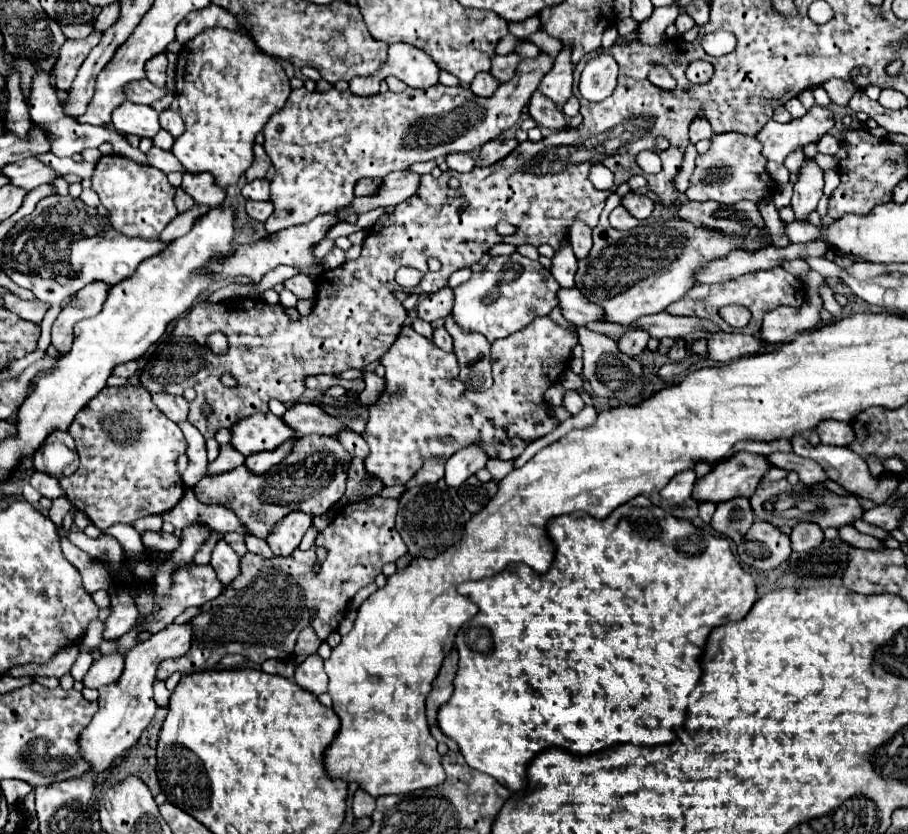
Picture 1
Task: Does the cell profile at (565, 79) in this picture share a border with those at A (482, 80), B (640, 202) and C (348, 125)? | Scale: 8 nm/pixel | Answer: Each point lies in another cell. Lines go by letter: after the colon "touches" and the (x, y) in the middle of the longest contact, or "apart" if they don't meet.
A: apart
B: apart
C: touches (546, 73)

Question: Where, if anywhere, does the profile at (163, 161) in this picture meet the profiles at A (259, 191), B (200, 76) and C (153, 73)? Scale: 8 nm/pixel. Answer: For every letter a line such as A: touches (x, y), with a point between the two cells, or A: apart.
A: apart
B: touches (178, 160)
C: apart

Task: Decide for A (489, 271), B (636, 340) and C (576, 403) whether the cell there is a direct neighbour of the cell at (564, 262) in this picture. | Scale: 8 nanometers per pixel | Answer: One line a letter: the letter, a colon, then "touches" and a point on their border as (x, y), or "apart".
A: touches (555, 279)
B: apart
C: apart

